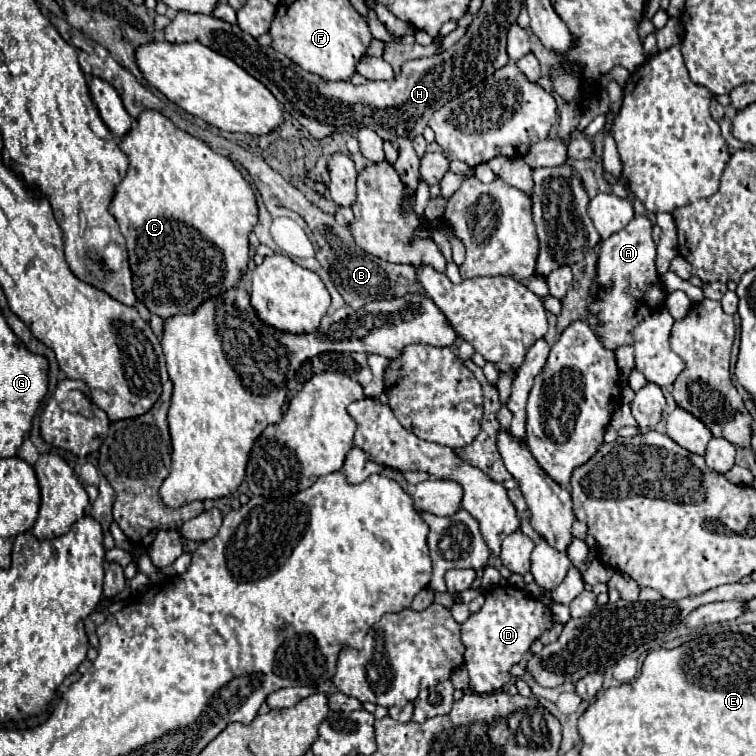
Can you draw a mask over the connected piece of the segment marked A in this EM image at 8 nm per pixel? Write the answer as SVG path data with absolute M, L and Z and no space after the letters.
M634 216L626 228L600 244L596 276L586 304L586 322L606 348L616 350L618 346L634 344L632 332L636 324L660 312L664 308L664 300L666 290L656 272L656 242L652 240L652 224L646 216Z

